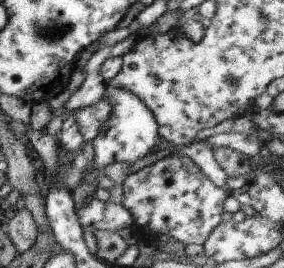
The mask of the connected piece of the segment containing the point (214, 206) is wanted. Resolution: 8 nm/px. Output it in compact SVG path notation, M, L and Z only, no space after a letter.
M176 151L132 172L121 182L121 187L123 196L121 205L129 212L129 217L132 219L130 228L136 236L141 235L148 242L154 243L155 235L162 234L182 242L184 246L203 244L212 229L222 220L222 202L228 196L224 189L211 183L188 156L180 155Z

